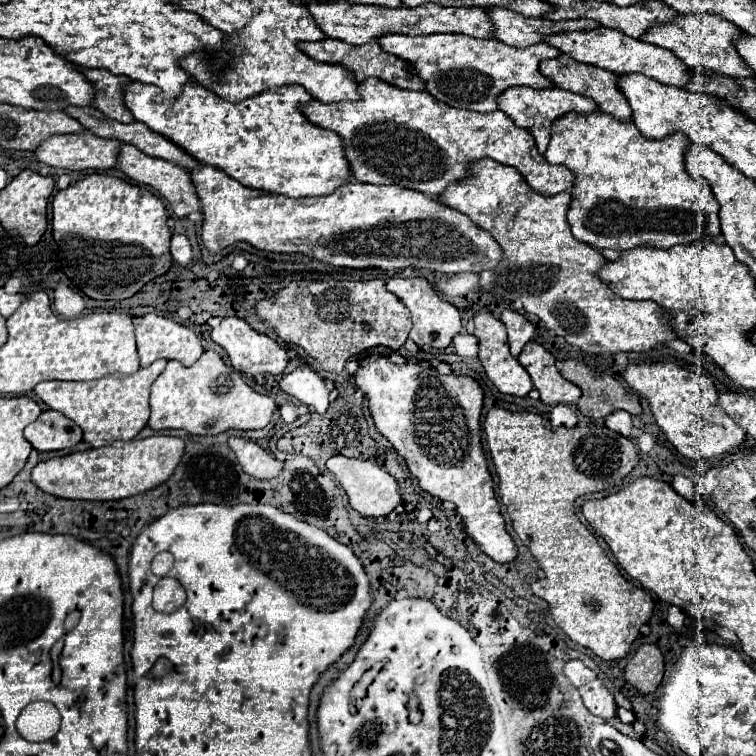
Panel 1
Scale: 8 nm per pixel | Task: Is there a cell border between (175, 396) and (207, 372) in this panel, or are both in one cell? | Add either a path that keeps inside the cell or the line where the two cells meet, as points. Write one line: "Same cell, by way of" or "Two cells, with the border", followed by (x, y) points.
Same cell, by way of (180, 397)

